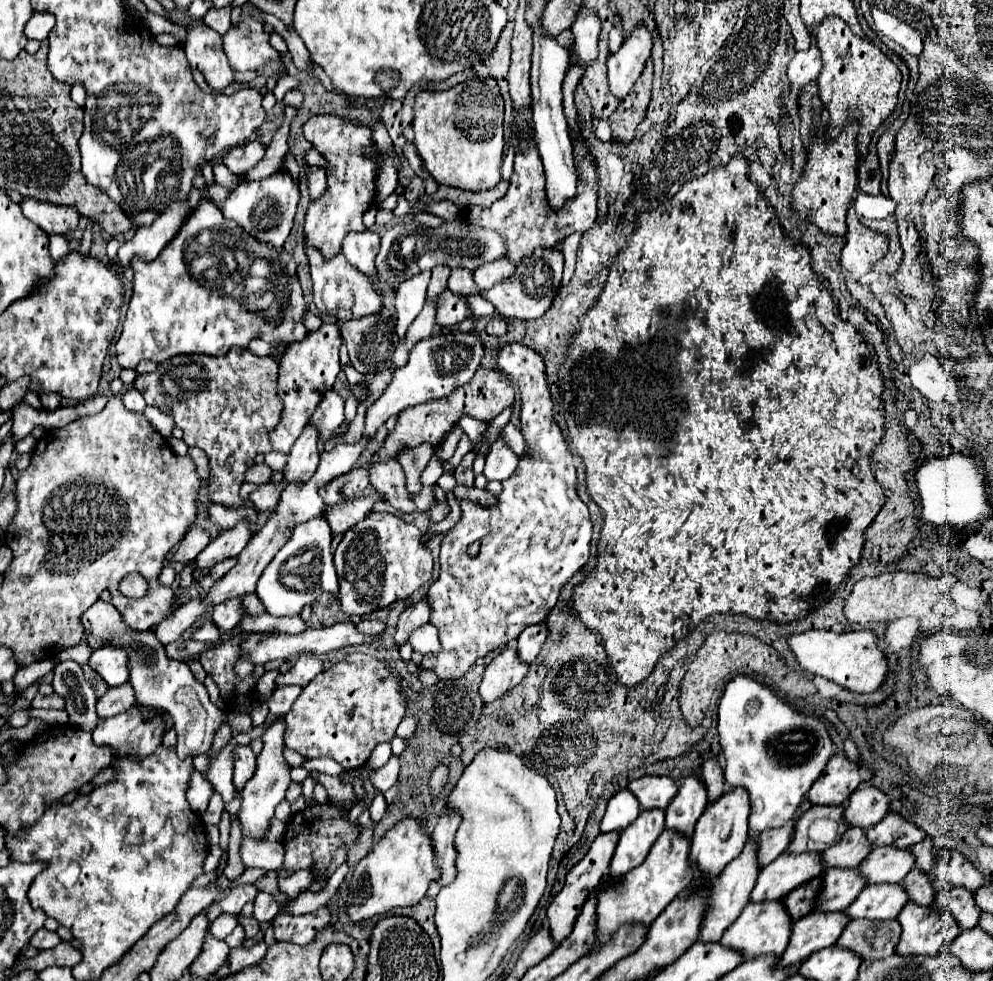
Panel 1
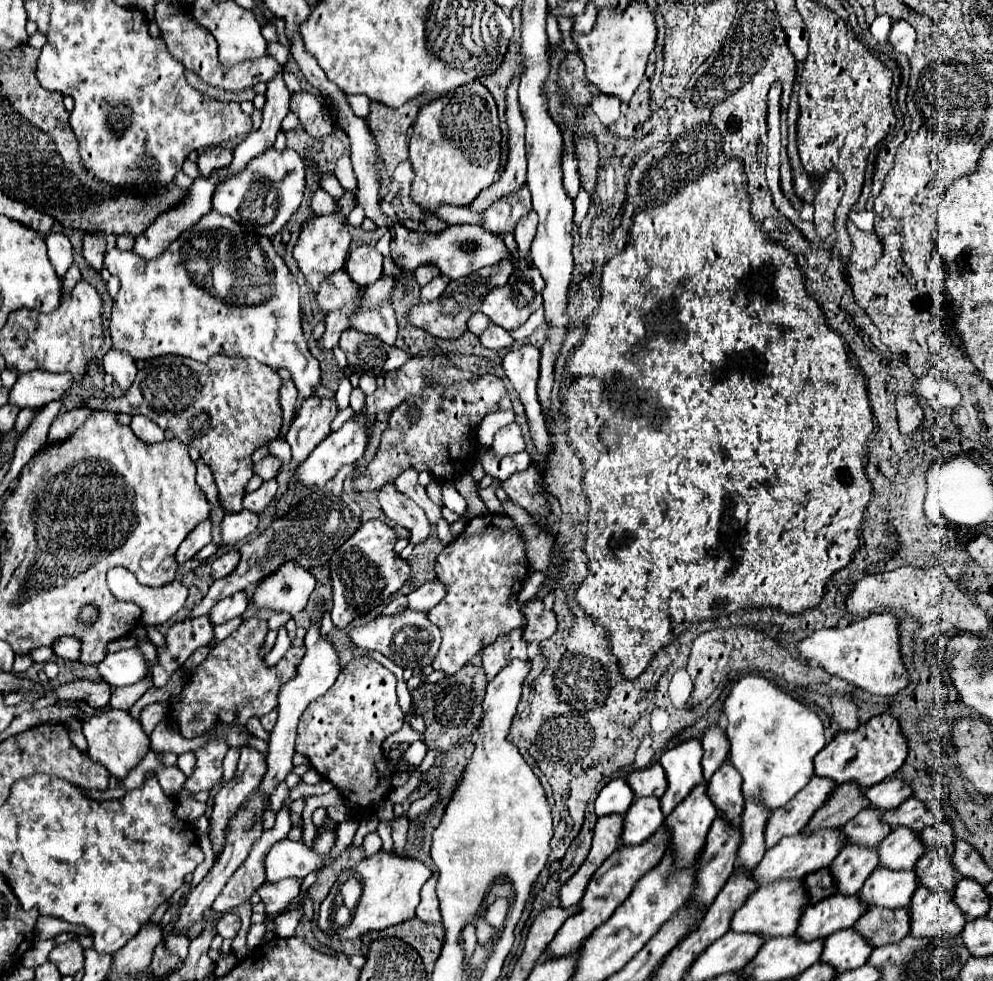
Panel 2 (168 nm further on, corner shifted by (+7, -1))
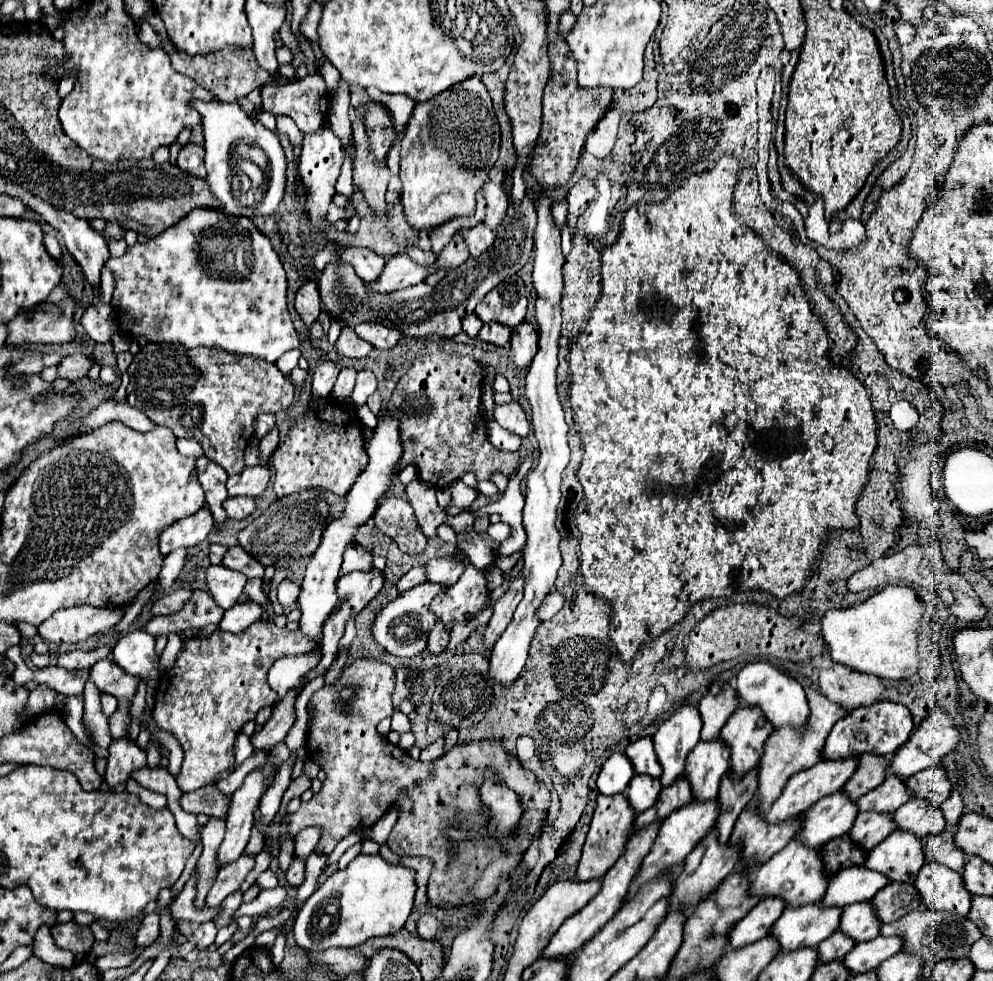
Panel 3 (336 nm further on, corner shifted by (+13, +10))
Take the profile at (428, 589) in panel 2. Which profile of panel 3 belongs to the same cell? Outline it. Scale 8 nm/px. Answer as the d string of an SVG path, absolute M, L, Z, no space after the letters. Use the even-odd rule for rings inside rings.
M443 556L427 562L427 578L429 582L439 582L439 584L455 584L457 576L461 576L461 564L453 560L453 556Z

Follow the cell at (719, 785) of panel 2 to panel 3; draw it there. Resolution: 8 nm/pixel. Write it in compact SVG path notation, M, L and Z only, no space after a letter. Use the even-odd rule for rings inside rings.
M737 708L721 730L721 740L731 750L731 774L741 778L753 766L757 766L757 756L765 740L773 734L773 726L759 708Z

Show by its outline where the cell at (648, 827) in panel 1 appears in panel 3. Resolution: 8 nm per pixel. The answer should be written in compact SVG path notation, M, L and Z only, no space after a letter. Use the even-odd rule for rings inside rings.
M635 774L629 782L627 798L629 798L629 804L635 808L635 812L645 812L647 808L651 808L657 802L659 792L661 792L659 778Z

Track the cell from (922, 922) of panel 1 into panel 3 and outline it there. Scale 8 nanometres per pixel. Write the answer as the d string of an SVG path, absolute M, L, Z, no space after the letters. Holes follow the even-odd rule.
M927 862L915 878L915 886L923 896L923 902L935 910L955 912L967 916L971 908L971 894L965 888L959 872L945 868L943 864Z

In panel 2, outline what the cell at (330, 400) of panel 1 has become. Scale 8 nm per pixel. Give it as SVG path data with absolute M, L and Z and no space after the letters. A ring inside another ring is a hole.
M211 211L175 239L161 257L145 261L133 251L113 247L107 251L105 267L111 275L121 279L109 327L113 349L127 351L133 359L141 361L149 361L159 355L183 355L195 361L207 361L217 353L229 357L253 357L273 369L289 369L299 395L303 399L315 397L315 389L321 385L321 369L303 337L299 285L267 237L241 231L235 221ZM215 265L229 269L231 283L221 285L221 289L217 289L219 285L215 283Z

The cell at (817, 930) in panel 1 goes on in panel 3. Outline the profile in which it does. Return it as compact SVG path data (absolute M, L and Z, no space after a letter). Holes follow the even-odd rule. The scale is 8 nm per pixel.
M853 866L837 872L831 878L825 898L821 900L825 906L839 906L845 908L853 902L871 900L883 886L887 884L885 876L873 872L865 866Z

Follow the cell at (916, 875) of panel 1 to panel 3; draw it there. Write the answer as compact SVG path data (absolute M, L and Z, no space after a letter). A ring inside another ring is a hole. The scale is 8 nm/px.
M949 830L929 836L925 842L925 854L927 854L927 860L935 860L949 868L963 868L967 860L965 852L957 848L953 834Z

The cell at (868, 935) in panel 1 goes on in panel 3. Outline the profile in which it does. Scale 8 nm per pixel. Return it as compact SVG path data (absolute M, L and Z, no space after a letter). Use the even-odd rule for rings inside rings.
M889 882L885 888L881 888L875 898L871 900L877 916L883 922L893 922L905 916L907 912L913 912L921 906L921 894L913 884L893 884Z

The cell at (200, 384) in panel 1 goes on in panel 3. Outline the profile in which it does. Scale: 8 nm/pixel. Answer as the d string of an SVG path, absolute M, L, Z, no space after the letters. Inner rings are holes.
M151 342L135 354L127 372L131 376L127 402L133 408L145 412L157 426L167 426L177 438L197 440L203 446L205 456L223 466L229 476L239 474L245 466L243 450L247 446L247 440L253 436L253 420L263 412L275 414L279 410L287 410L293 402L293 384L287 376L279 372L275 364L269 364L265 360L253 360L249 356L237 360L233 354L221 352L217 348L185 348L181 344Z

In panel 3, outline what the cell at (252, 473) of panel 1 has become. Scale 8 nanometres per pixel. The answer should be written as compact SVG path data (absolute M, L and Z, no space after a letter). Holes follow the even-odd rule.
M273 428L269 434L265 434L261 438L261 446L259 446L259 450L261 450L261 464L267 464L269 454L273 452L273 448L277 448L277 444L279 444L279 430Z

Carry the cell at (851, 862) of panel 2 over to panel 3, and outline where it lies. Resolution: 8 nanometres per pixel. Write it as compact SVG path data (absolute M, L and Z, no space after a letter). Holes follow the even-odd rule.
M861 812L849 832L851 840L865 848L873 850L881 840L885 840L895 830L895 822L891 814L879 814L879 812Z

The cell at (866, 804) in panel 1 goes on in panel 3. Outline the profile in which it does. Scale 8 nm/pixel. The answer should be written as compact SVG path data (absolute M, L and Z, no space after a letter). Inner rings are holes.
M933 706L929 716L925 718L925 722L909 736L909 740L893 754L893 760L889 764L889 774L901 776L901 778L909 778L925 768L931 768L935 764L941 764L941 760L953 752L959 744L959 730L953 724L953 718L941 708L941 706Z

